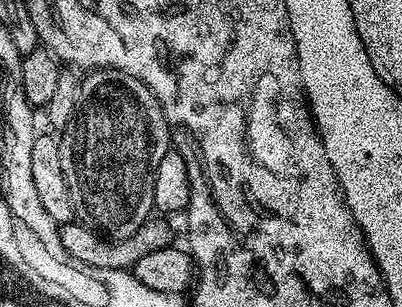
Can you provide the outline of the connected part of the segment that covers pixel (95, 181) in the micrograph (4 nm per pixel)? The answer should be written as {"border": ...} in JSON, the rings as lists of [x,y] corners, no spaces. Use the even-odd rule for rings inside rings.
{"border":[[[112,66],[92,68],[87,72],[89,74],[81,80],[80,86],[77,85],[75,87],[76,103],[73,106],[73,114],[67,126],[63,128],[62,133],[59,135],[60,155],[62,156],[62,176],[66,176],[66,192],[70,192],[72,213],[79,221],[95,228],[97,231],[103,232],[109,238],[125,238],[134,232],[138,232],[140,225],[143,222],[149,221],[151,214],[148,213],[153,213],[155,204],[155,174],[158,172],[158,166],[162,158],[170,150],[168,121],[164,115],[163,108],[160,107],[160,102],[152,95],[152,89],[141,78],[135,78],[135,76],[128,74],[125,70],[115,70]]]}

